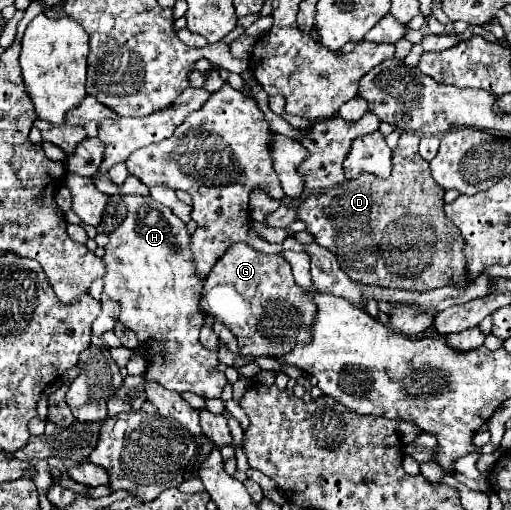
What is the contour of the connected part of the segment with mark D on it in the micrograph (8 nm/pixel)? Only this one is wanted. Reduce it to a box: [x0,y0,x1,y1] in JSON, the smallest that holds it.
[293,133,467,291]

